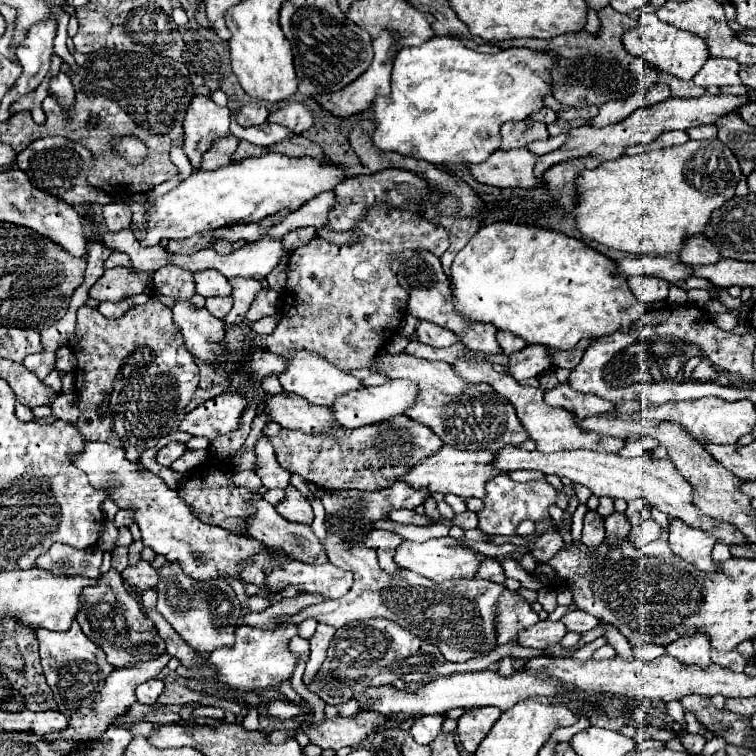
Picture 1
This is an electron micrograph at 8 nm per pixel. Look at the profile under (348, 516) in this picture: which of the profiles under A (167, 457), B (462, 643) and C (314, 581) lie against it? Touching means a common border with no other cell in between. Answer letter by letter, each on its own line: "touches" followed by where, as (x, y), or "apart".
A: apart
B: touches (343, 539)
C: apart

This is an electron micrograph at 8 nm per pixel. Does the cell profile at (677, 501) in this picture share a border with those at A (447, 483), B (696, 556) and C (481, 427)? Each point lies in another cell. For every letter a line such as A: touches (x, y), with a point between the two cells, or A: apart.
A: touches (492, 466)
B: touches (694, 527)
C: touches (503, 444)

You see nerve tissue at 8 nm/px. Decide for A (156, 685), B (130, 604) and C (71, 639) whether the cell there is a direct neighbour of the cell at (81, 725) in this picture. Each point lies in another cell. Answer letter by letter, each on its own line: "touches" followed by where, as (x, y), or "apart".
A: touches (141, 683)
B: touches (141, 662)
C: touches (96, 696)

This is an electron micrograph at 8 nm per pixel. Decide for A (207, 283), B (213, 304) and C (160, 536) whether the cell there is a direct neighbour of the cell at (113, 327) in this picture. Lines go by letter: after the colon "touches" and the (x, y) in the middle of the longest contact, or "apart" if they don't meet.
A: apart
B: apart
C: touches (115, 446)

